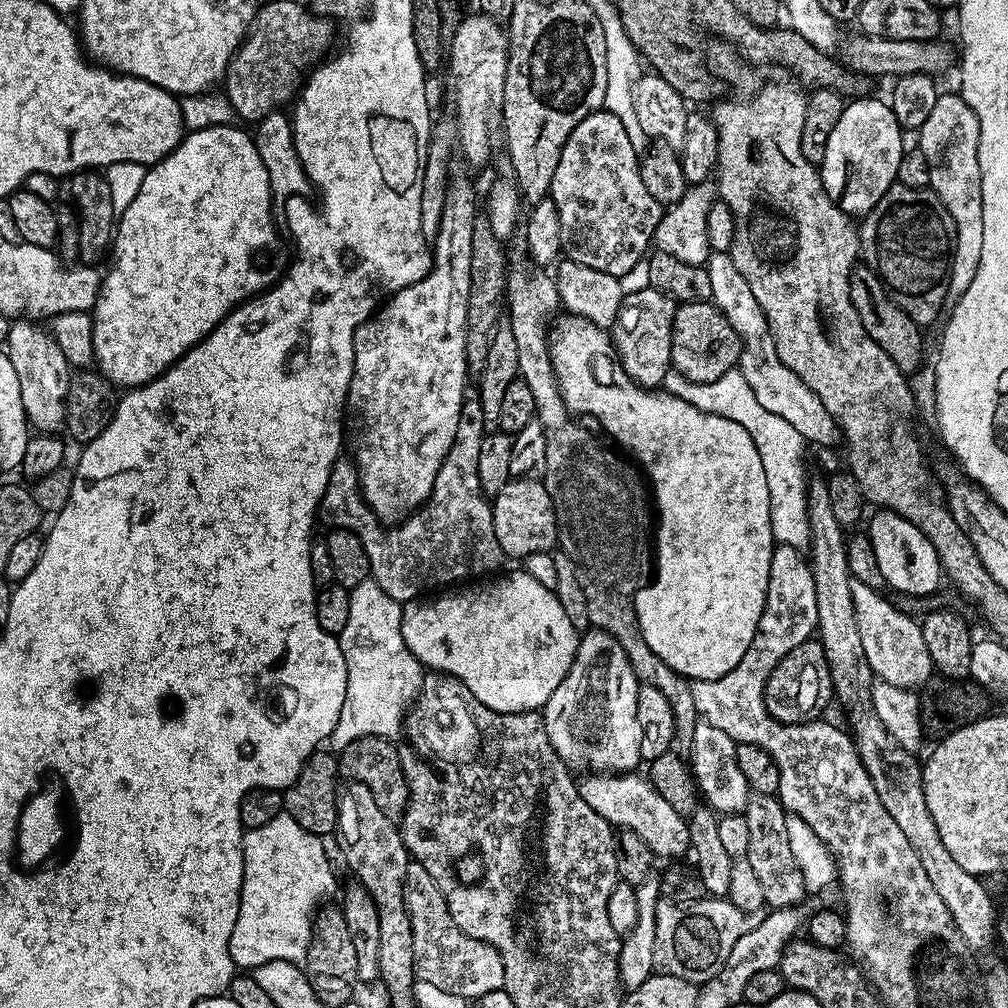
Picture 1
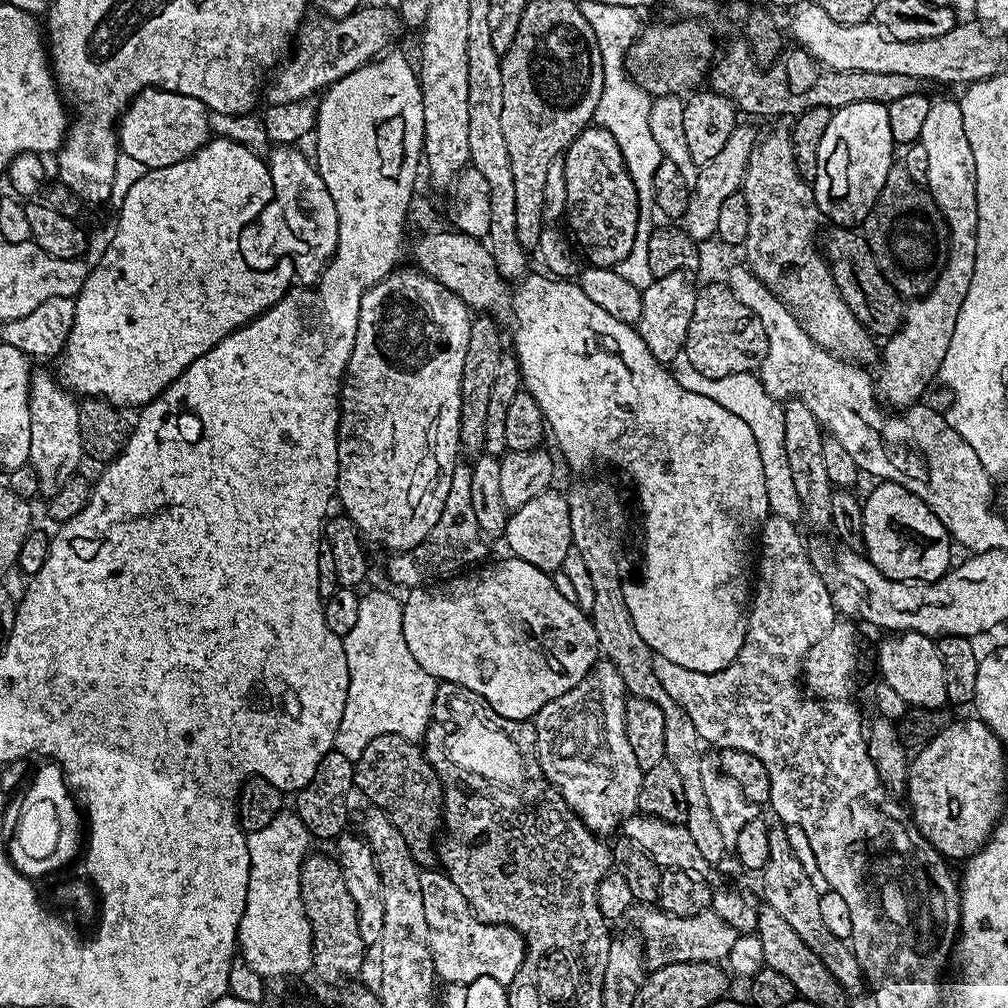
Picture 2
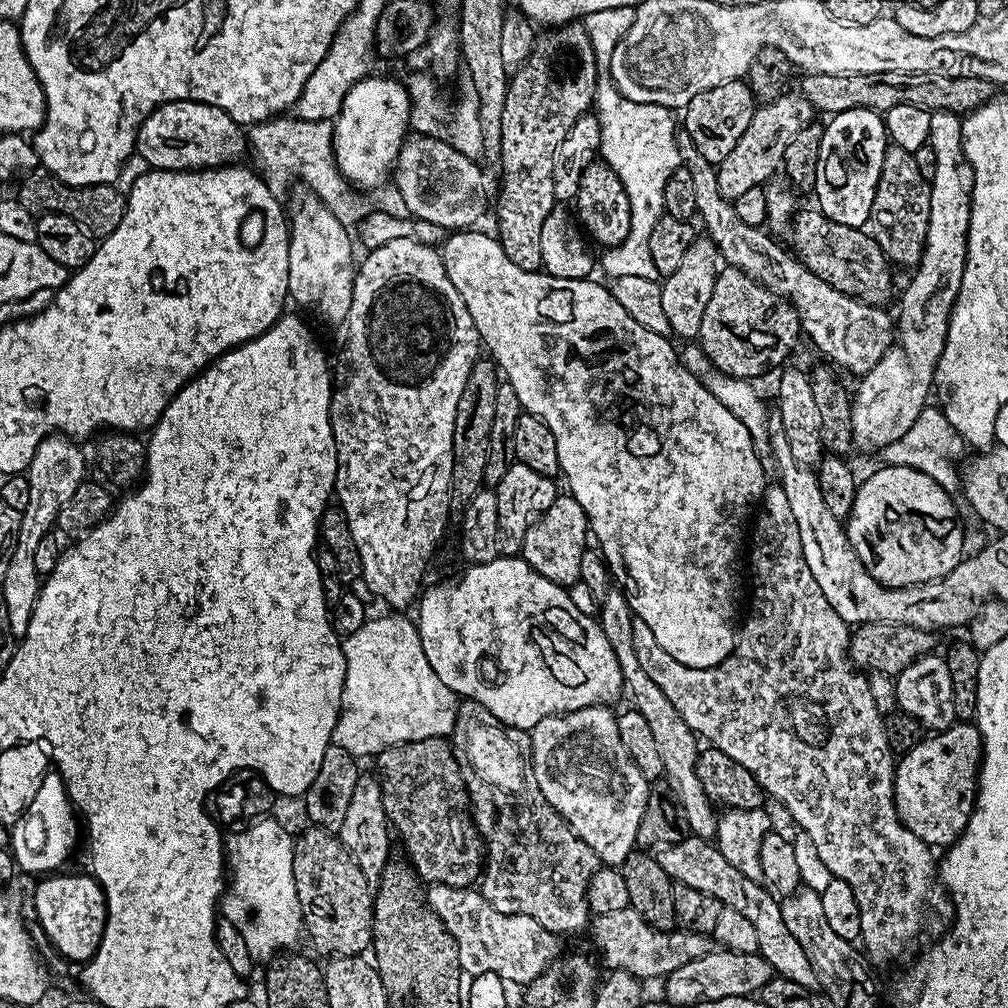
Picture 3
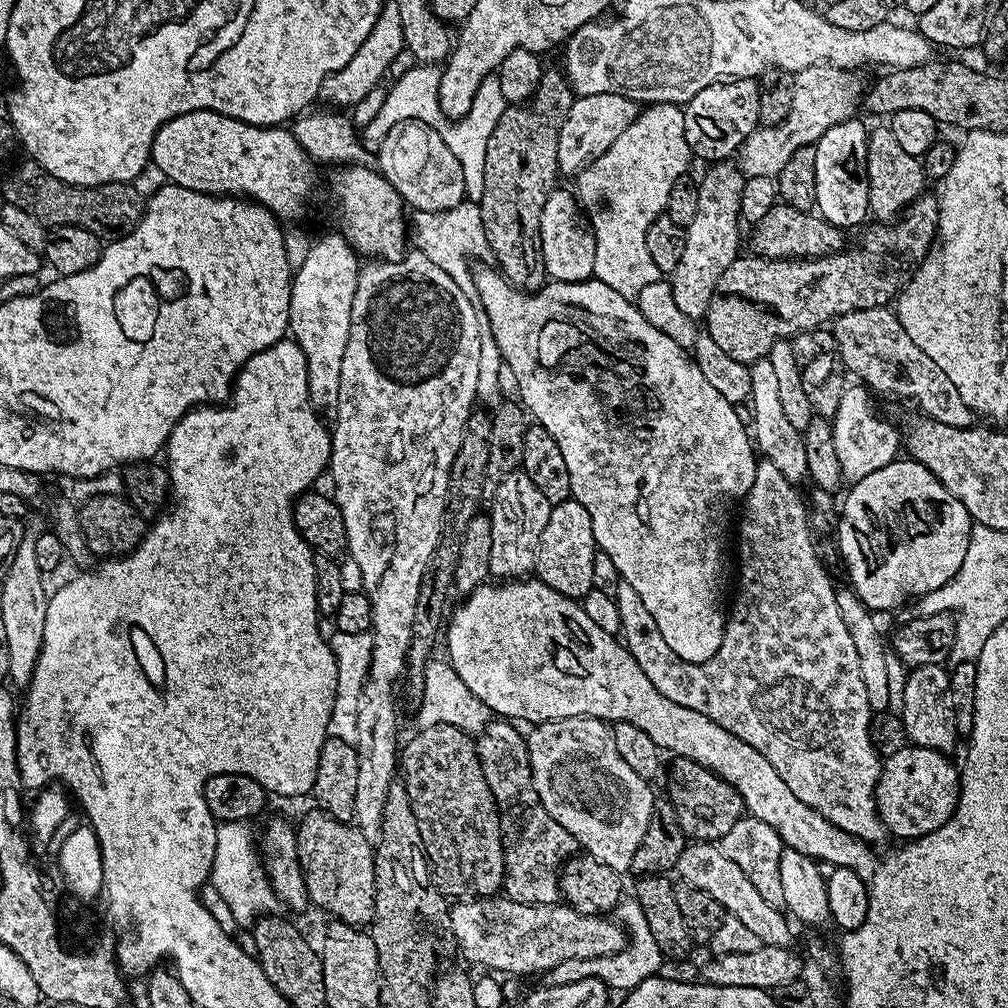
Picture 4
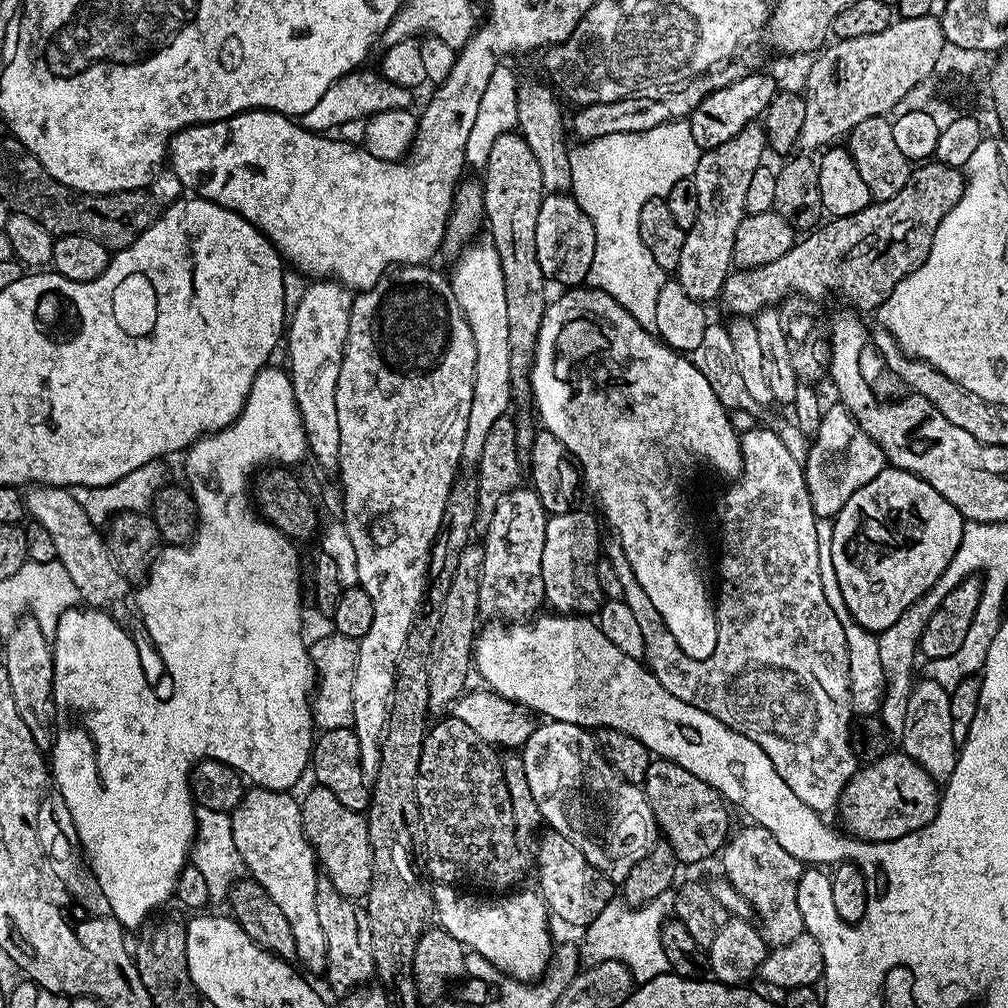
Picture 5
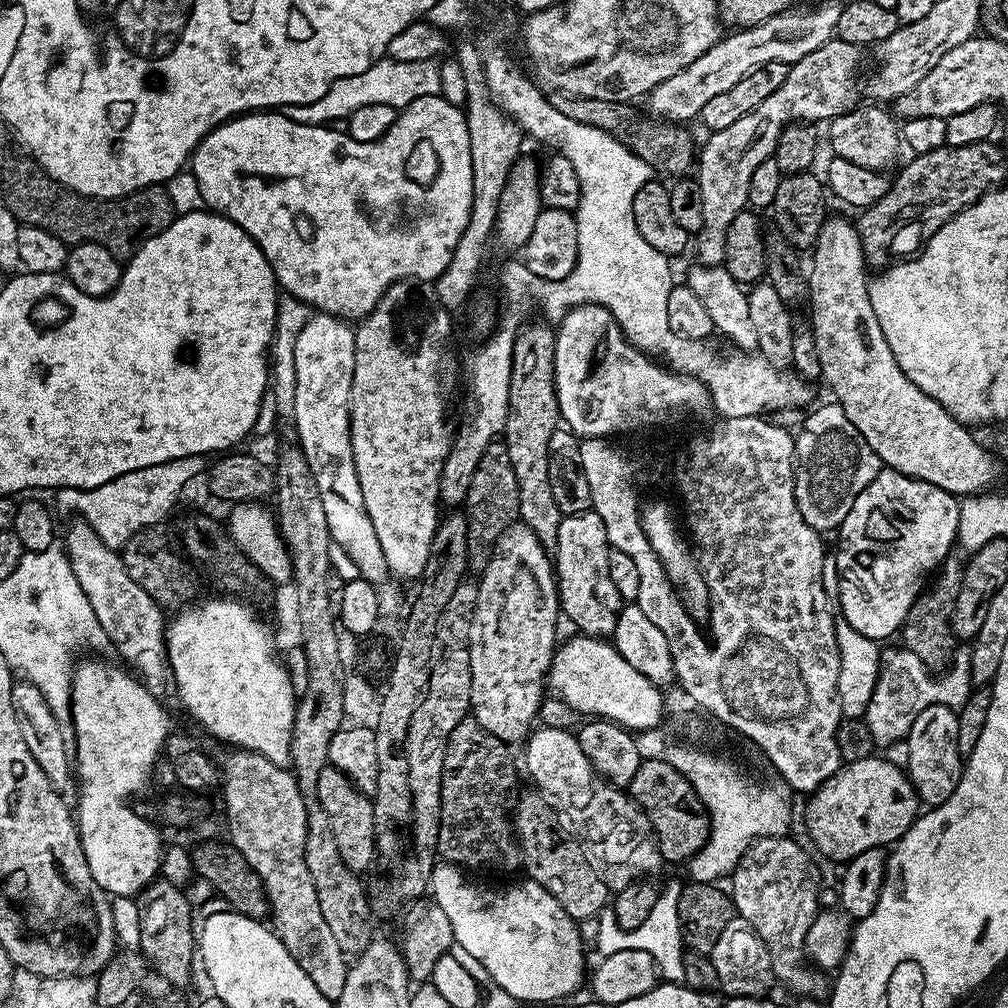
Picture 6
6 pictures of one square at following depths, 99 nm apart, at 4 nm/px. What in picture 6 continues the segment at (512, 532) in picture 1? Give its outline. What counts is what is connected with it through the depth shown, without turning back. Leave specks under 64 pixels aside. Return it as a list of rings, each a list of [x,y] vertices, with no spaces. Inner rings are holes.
[[[589,510],[561,519],[554,549],[554,571],[556,590],[560,593],[560,610],[586,636],[611,637],[621,612],[622,599],[611,580],[611,568],[608,565],[609,551],[606,526],[596,512]]]

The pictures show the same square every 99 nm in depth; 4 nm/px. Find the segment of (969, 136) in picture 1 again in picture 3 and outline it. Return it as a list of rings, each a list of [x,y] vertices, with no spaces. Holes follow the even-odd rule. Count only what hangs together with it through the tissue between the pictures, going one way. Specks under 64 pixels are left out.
[[[935,112],[931,113],[930,118],[930,130],[929,130],[929,138],[928,138],[928,145],[934,150],[934,158],[936,159],[936,165],[934,166],[934,178],[930,181],[932,185],[932,189],[930,190],[930,222],[928,223],[928,229],[926,230],[926,242],[924,243],[924,252],[920,255],[920,263],[918,267],[915,269],[916,272],[912,276],[912,281],[909,282],[908,285],[904,288],[904,293],[900,296],[900,320],[899,316],[898,319],[895,321],[894,324],[894,343],[892,347],[888,348],[884,354],[882,354],[882,358],[877,364],[874,366],[869,373],[866,373],[864,376],[859,377],[858,383],[860,385],[857,386],[856,392],[855,390],[851,393],[851,407],[852,413],[850,414],[850,426],[852,427],[852,443],[855,445],[857,449],[861,448],[864,452],[872,452],[872,454],[879,453],[880,449],[885,448],[886,446],[890,446],[890,442],[898,442],[898,438],[902,438],[902,434],[906,434],[906,430],[910,430],[910,426],[914,426],[914,422],[918,422],[918,414],[922,414],[922,410],[924,407],[929,403],[928,395],[932,392],[932,384],[934,388],[934,381],[936,380],[936,367],[938,366],[938,358],[942,358],[942,350],[946,346],[946,334],[948,333],[948,318],[952,315],[952,307],[954,306],[954,302],[959,299],[958,290],[962,286],[962,274],[964,273],[965,268],[967,268],[966,264],[966,250],[968,249],[968,226],[970,224],[970,210],[972,209],[972,187],[974,186],[974,178],[972,177],[972,167],[968,165],[968,160],[964,156],[964,143],[962,142],[962,120],[959,115],[956,115],[952,112]]]

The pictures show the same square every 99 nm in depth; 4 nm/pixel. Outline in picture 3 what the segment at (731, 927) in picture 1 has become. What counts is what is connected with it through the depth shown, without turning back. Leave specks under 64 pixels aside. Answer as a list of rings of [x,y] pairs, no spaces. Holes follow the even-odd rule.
[[[631,906],[595,917],[590,924],[591,932],[592,940],[596,943],[601,958],[609,964],[609,969],[621,968],[644,982],[665,978],[686,962],[701,958],[714,948],[711,935],[683,930],[663,932],[650,926],[644,921],[642,914],[638,914]]]

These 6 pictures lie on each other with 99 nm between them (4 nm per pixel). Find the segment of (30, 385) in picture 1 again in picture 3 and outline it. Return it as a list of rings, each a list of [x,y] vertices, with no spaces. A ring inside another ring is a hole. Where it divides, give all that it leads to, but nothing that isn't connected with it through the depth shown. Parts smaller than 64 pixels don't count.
[[[53,434],[44,439],[38,446],[34,458],[29,462],[26,475],[30,482],[30,502],[26,510],[20,514],[18,538],[10,554],[10,566],[6,566],[6,578],[2,582],[4,596],[2,602],[6,606],[6,627],[13,637],[23,638],[26,626],[30,626],[30,618],[34,614],[36,599],[40,593],[42,578],[38,570],[34,570],[34,550],[38,550],[38,542],[46,538],[56,528],[58,510],[70,502],[74,490],[85,483],[84,456],[80,453],[81,445],[77,441]]]

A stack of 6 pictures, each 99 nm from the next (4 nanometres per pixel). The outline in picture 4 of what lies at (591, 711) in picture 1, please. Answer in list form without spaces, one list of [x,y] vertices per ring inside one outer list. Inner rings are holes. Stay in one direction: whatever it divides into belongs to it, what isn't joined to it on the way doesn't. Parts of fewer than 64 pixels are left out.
[[[575,716],[561,720],[546,720],[535,725],[531,733],[527,733],[528,757],[530,770],[534,778],[534,790],[538,790],[538,798],[542,806],[575,838],[577,845],[587,855],[593,856],[599,864],[610,866],[615,872],[624,874],[632,867],[634,850],[638,850],[638,842],[642,842],[642,834],[646,834],[646,826],[650,826],[652,817],[652,784],[643,780],[630,766],[618,749],[614,747],[612,729],[605,721],[593,716]]]

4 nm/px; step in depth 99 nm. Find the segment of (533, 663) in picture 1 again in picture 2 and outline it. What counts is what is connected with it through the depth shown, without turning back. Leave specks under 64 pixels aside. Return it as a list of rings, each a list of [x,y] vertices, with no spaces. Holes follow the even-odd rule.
[[[507,559],[490,565],[484,573],[472,570],[435,587],[411,589],[402,600],[402,634],[406,634],[406,646],[410,646],[418,666],[437,682],[466,686],[466,690],[474,690],[474,694],[490,702],[498,714],[526,720],[535,717],[546,702],[574,690],[598,663],[601,651],[589,613],[561,596],[549,573],[525,560]]]

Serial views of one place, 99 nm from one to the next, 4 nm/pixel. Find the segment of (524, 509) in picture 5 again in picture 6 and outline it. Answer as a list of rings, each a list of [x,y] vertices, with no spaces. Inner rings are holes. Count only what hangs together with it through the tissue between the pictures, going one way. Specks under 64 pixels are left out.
[[[513,522],[500,535],[482,572],[484,577],[479,577],[478,580],[478,606],[470,630],[470,712],[487,732],[512,746],[515,745],[515,740],[527,741],[537,723],[540,704],[546,697],[546,677],[558,647],[556,623],[562,620],[560,593],[556,590],[556,574],[549,549],[536,537],[534,530],[530,530],[523,522]]]

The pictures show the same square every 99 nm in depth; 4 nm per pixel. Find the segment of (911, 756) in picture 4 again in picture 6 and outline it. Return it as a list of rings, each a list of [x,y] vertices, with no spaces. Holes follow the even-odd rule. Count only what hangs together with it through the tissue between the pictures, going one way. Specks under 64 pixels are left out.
[[[880,754],[867,756],[853,764],[844,764],[831,776],[830,779],[827,780],[826,783],[824,783],[821,788],[818,788],[815,792],[811,793],[811,795],[807,797],[807,800],[808,805],[804,808],[804,824],[808,827],[809,838],[816,843],[817,849],[815,848],[815,851],[817,853],[820,851],[822,855],[829,856],[832,860],[840,860],[839,862],[850,861],[854,859],[855,856],[862,854],[866,850],[874,850],[875,848],[884,848],[885,846],[895,845],[896,841],[904,837],[906,830],[910,830],[912,828],[912,823],[916,821],[916,817],[922,808],[921,800],[916,794],[914,785],[909,780],[907,771],[897,765],[892,765],[883,755]]]

